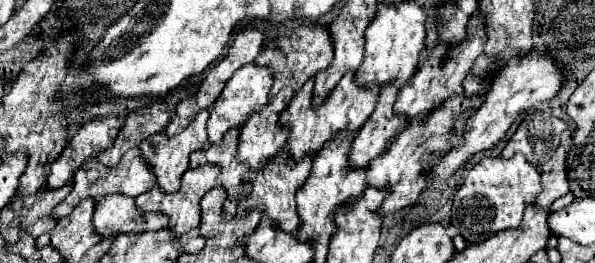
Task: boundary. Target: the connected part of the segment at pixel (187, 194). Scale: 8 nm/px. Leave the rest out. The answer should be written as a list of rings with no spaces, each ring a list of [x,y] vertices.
[[[202,165],[202,167],[196,167],[196,169],[188,169],[188,171],[182,175],[182,187],[180,187],[178,193],[168,195],[168,193],[160,193],[158,187],[154,187],[154,189],[150,189],[148,193],[142,193],[142,195],[136,197],[136,207],[138,207],[138,211],[142,211],[142,213],[146,213],[146,211],[164,213],[164,215],[170,219],[168,229],[170,229],[176,237],[180,237],[180,235],[184,235],[184,233],[188,233],[188,231],[192,231],[192,229],[198,227],[198,219],[200,219],[200,207],[198,207],[198,203],[200,203],[200,199],[202,199],[210,189],[216,187],[216,183],[218,183],[216,177],[218,177],[218,167],[214,167],[214,165]]]

